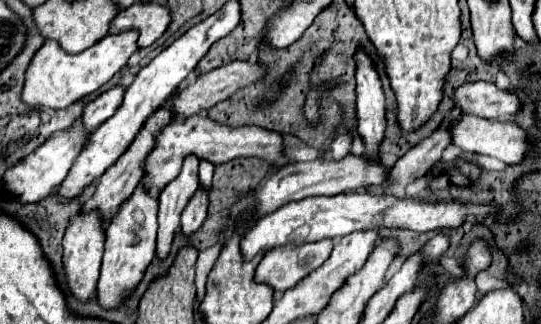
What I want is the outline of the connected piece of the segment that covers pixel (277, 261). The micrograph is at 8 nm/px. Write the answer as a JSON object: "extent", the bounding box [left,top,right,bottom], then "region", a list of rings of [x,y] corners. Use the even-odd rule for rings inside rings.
{"extent":[255,240,333,290],"region":[[[321,240],[317,244],[301,244],[301,248],[277,248],[277,252],[267,252],[257,266],[255,280],[271,284],[273,290],[289,290],[319,268],[329,258],[331,248],[333,240]]]}

